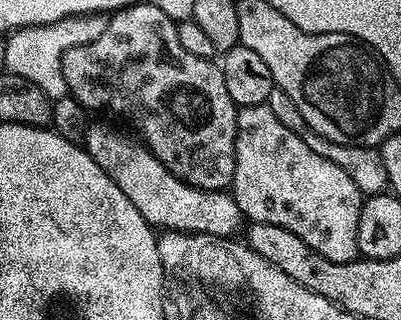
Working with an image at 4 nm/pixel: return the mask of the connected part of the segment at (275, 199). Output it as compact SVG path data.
M268 103L238 108L237 142L235 146L235 174L231 185L231 195L242 213L255 224L278 224L283 230L291 230L311 250L323 254L331 262L351 262L358 259L359 214L363 203L363 194L351 177L335 162L315 154L299 134L287 130L275 114L271 114Z

